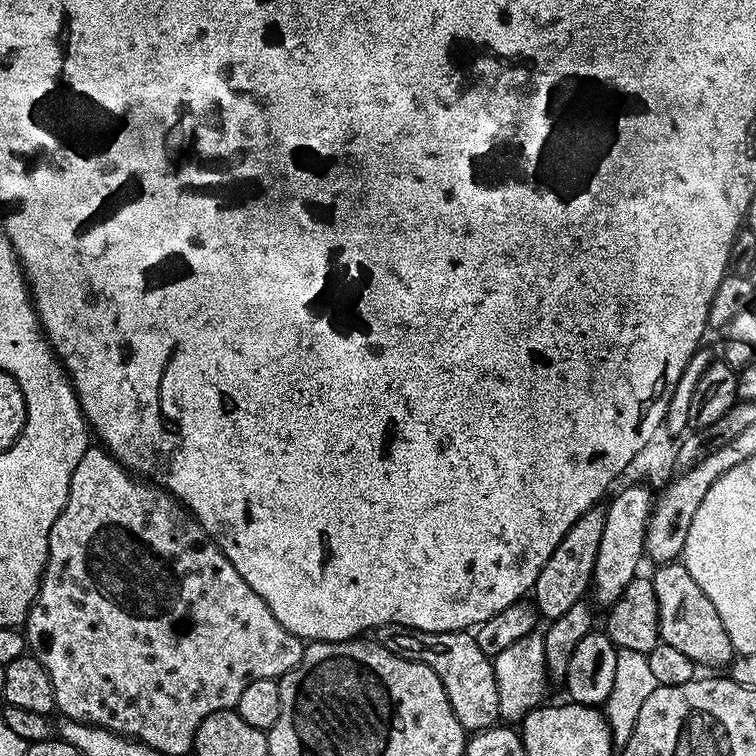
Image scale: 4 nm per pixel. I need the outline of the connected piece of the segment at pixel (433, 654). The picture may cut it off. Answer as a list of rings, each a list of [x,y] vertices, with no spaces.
[[[387,624],[375,629],[374,639],[390,654],[398,654],[407,660],[418,660],[430,666],[454,706],[454,718],[464,727],[465,733],[481,732],[493,727],[501,719],[499,712],[498,685],[492,669],[492,660],[478,646],[471,631],[462,632],[418,632],[410,626]]]

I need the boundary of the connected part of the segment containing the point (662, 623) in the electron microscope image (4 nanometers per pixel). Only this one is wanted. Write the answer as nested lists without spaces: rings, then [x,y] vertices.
[[[682,562],[659,565],[655,569],[656,573],[651,573],[650,579],[654,586],[654,594],[658,598],[658,626],[660,627],[660,638],[663,643],[675,646],[681,654],[686,654],[697,666],[704,664],[724,664],[731,665],[734,659],[730,634],[726,634],[726,626],[722,626],[722,618],[718,610],[714,610],[714,602],[706,598],[702,586],[690,578],[690,570]]]

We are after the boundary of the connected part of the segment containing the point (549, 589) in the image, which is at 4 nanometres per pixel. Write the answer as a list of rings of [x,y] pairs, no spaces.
[[[600,506],[586,510],[582,518],[578,518],[578,522],[574,522],[574,526],[566,530],[554,554],[546,558],[546,566],[542,566],[534,589],[536,611],[543,619],[545,616],[545,621],[562,618],[562,614],[566,614],[570,606],[581,603],[589,595],[594,562],[598,558],[598,542],[602,542],[604,513],[605,509]]]

